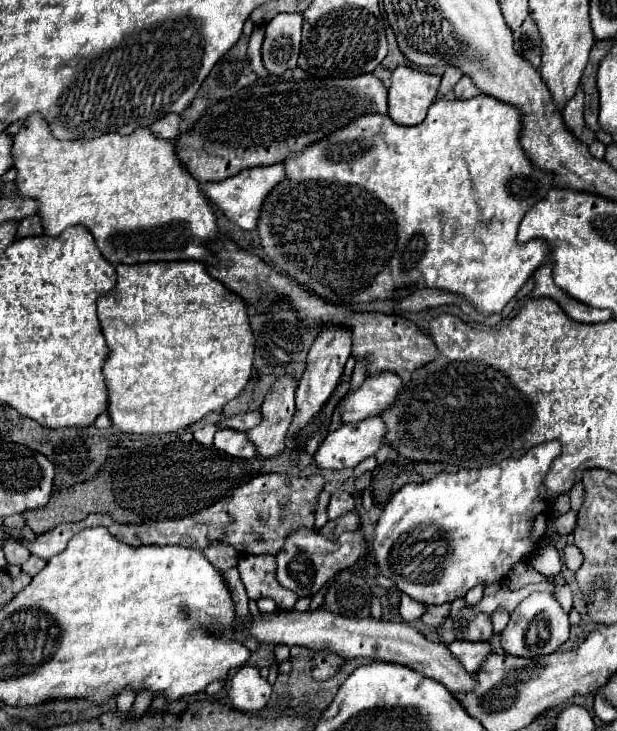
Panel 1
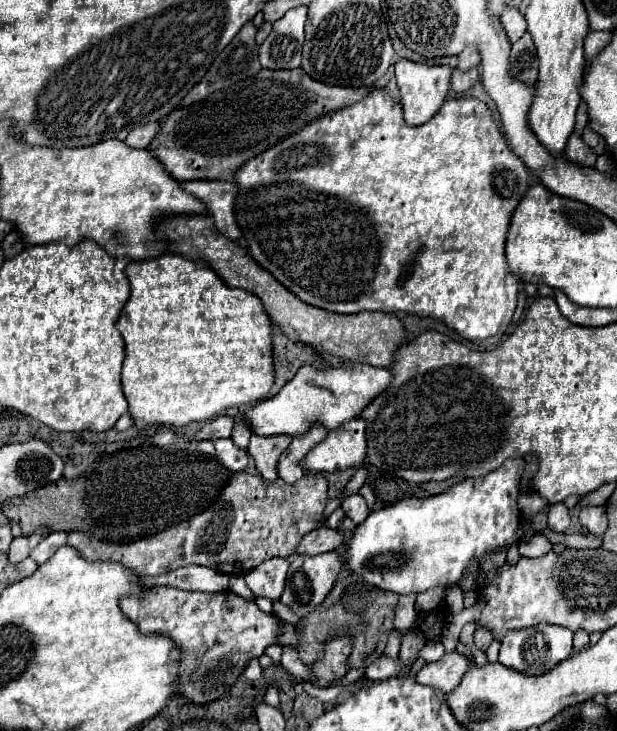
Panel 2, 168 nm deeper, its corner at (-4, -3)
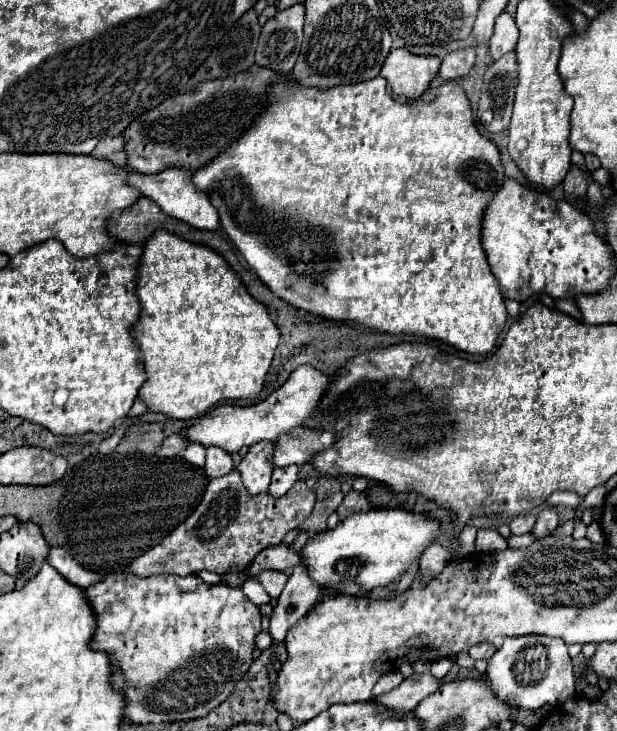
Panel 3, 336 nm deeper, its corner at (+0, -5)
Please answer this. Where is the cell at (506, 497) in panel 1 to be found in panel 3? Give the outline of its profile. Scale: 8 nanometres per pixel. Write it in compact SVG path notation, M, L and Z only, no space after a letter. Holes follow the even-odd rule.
M371 508L365 514L349 516L333 530L315 534L301 550L303 566L307 566L317 584L357 596L377 586L385 588L405 576L411 564L439 540L441 532L441 522L429 514L409 512L405 508Z

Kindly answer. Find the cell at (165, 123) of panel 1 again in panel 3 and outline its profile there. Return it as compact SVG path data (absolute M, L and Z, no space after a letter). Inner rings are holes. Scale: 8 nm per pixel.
M123 136L101 138L101 142L97 144L97 150L93 150L93 156L107 158L107 160L115 162L117 166L123 166L123 164L127 162L127 154L125 154L125 138L123 138Z

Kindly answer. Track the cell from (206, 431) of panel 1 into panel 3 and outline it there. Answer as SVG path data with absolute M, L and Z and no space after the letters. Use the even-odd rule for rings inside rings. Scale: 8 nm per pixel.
M197 442L189 444L189 448L185 450L185 460L195 466L203 466L205 464L205 446L201 446Z

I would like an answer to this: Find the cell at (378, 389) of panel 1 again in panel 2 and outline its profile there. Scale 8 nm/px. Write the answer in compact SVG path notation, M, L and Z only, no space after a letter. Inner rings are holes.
M305 364L293 380L289 380L273 398L257 402L253 408L243 412L241 420L259 436L279 436L287 434L291 438L303 436L313 424L321 424L327 430L339 428L345 420L357 418L359 412L383 392L391 382L391 372L387 368L377 368L369 364L345 364L339 368L315 368Z

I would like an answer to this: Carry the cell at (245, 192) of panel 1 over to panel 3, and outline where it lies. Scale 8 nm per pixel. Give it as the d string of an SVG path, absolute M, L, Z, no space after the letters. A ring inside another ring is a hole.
M163 170L155 176L145 176L145 174L133 172L133 174L129 174L127 182L131 186L135 186L143 196L151 198L163 212L167 212L173 218L185 220L187 224L191 224L195 228L201 228L201 230L209 230L209 232L217 232L221 228L221 224L215 216L215 208L209 202L209 196L195 188L189 170Z

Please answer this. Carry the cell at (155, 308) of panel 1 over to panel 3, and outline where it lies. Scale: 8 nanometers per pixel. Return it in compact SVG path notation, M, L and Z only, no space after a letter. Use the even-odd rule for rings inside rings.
M157 230L145 244L137 270L141 314L131 328L131 338L139 348L147 374L147 380L139 388L139 400L145 402L149 410L177 420L199 418L227 400L255 400L263 390L279 344L279 328L269 318L267 308L247 292L229 264L211 248Z

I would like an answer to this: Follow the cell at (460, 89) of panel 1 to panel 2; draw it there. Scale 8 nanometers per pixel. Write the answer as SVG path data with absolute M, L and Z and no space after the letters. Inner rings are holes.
M455 68L453 76L451 76L451 90L465 92L465 90L469 90L475 84L477 78L479 78L477 68L471 68L471 70L465 70L465 72L459 70L459 68Z

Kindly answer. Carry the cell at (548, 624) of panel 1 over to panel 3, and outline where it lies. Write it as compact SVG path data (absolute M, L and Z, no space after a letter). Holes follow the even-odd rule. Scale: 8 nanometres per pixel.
M521 636L507 638L503 646L489 658L485 672L497 698L517 708L537 710L543 704L563 704L575 696L575 674L567 644L561 638L549 636Z

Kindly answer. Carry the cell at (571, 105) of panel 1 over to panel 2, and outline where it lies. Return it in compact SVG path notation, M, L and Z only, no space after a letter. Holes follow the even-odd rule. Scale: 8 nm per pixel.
M571 134L567 150L565 150L565 158L579 166L595 166L595 160L597 160L597 156L591 152L591 148L577 134Z

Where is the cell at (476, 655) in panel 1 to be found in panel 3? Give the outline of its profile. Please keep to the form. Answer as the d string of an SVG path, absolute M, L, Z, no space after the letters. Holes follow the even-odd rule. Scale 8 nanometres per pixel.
M431 672L425 674L413 674L405 678L397 688L393 688L389 694L383 694L377 698L379 704L399 710L399 712L409 712L413 710L423 698L433 694L441 686L441 680L437 680Z

